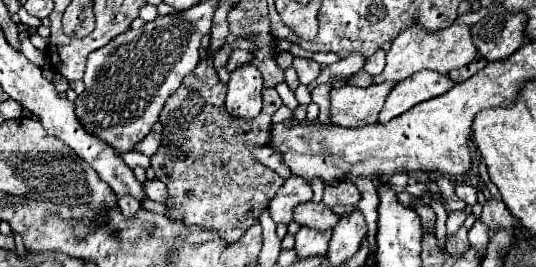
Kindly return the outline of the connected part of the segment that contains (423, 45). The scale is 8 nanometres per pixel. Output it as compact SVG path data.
M450 25L446 29L440 29L436 33L426 33L418 27L408 27L406 31L402 31L394 41L390 51L386 53L386 67L380 75L374 75L372 81L378 83L400 83L402 79L422 71L422 69L430 69L436 73L446 75L452 69L460 69L466 67L468 63L472 63L476 57L476 47L472 45L472 37L470 37L470 27L468 25Z

